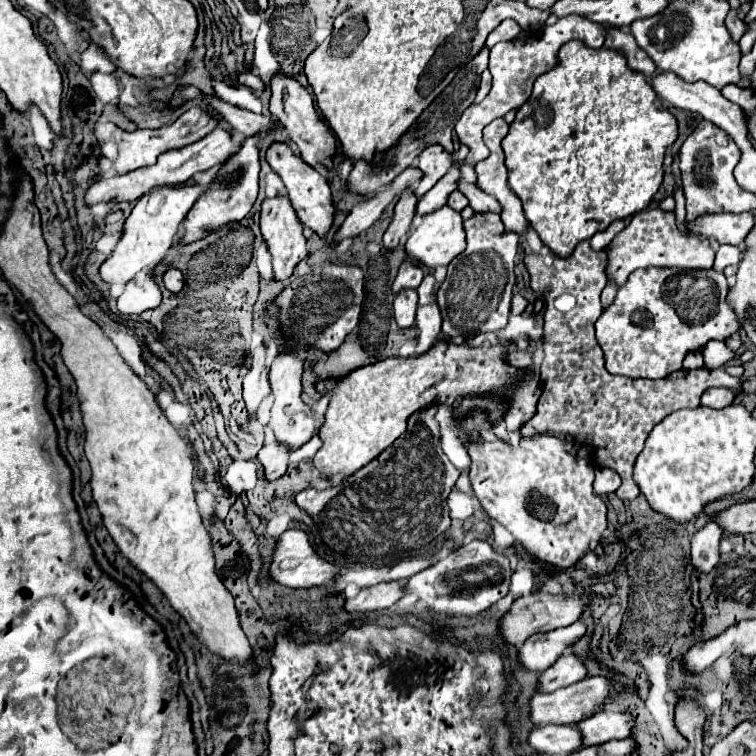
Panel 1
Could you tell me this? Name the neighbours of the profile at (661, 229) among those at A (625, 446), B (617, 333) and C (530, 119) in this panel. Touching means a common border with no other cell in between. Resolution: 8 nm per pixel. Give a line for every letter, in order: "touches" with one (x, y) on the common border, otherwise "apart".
A: touches (607, 264)
B: touches (664, 266)
C: touches (642, 209)

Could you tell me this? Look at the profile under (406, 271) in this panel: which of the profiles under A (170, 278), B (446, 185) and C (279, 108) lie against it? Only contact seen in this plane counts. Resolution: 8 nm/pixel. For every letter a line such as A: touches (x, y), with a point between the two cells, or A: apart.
A: apart
B: apart
C: apart

